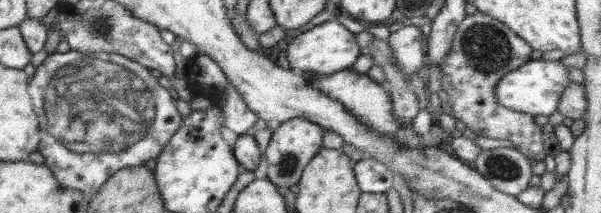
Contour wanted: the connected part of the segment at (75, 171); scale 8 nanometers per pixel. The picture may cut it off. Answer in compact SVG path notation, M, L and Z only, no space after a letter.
M66 52L65 54L52 53L46 60L36 67L36 72L30 78L27 86L29 95L34 106L34 113L38 117L38 127L40 127L40 140L37 151L45 156L45 164L54 175L55 180L65 188L75 188L81 190L84 194L91 196L100 190L100 187L118 170L130 166L144 165L152 158L156 159L162 152L166 143L172 138L172 135L180 129L182 125L182 115L178 112L175 100L170 96L168 87L163 81L159 81L150 73L150 69L115 53L94 52L94 54L80 54L78 52Z

